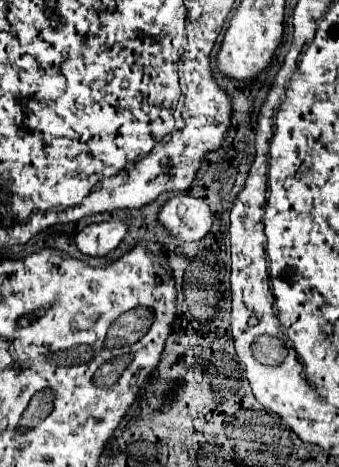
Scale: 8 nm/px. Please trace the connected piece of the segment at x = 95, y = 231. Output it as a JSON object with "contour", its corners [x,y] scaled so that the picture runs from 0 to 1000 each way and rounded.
{"contour":[[[307,473],[248,486],[224,503],[224,525],[254,546],[319,546],[378,499],[378,478],[366,473]]]}

